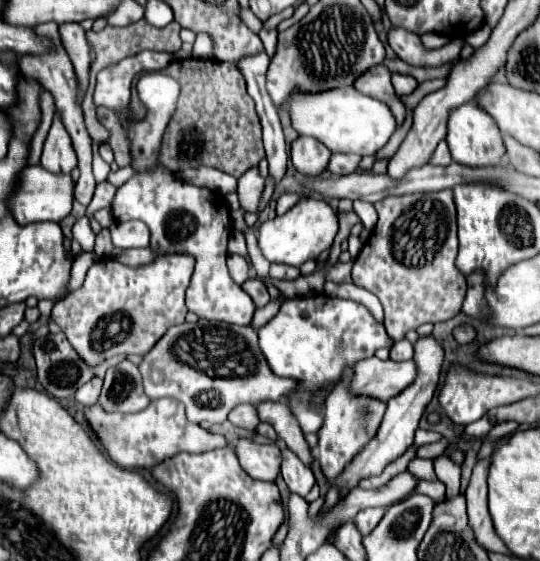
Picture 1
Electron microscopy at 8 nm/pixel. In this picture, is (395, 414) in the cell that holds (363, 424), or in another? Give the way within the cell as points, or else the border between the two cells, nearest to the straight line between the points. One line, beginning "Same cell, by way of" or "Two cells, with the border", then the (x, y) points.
Two cells, with the border (340, 474), (349, 465), (349, 462), (367, 445), (367, 442), (370, 442), (371, 438), (375, 437), (376, 431), (379, 429), (385, 415), (386, 403)

